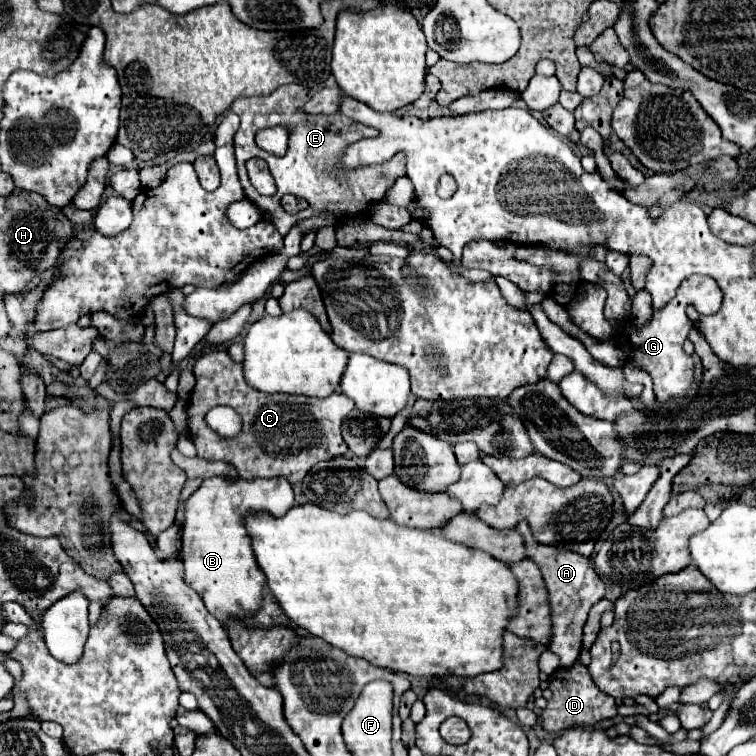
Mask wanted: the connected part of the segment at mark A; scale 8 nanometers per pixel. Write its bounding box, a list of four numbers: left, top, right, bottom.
[515,522,605,670]

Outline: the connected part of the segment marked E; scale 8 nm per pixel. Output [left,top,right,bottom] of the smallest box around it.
[231,84,405,236]

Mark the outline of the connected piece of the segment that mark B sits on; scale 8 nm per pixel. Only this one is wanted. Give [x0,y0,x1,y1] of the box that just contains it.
[181,476,295,628]

